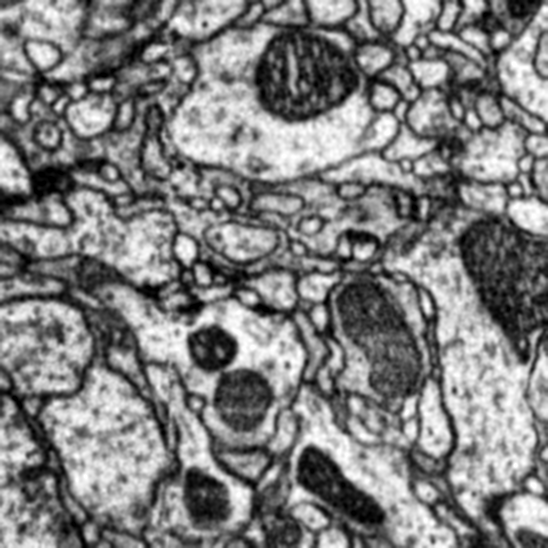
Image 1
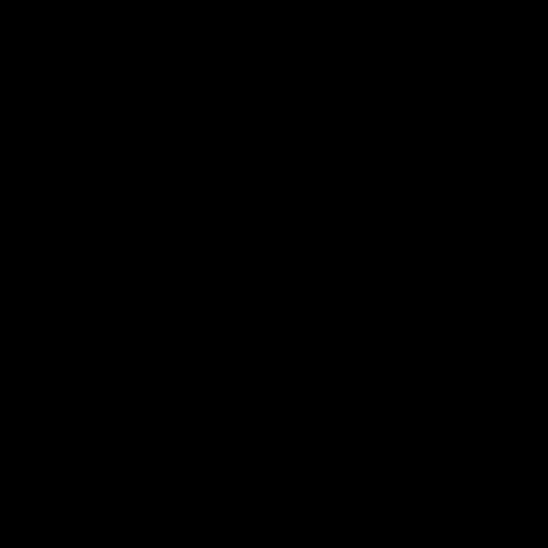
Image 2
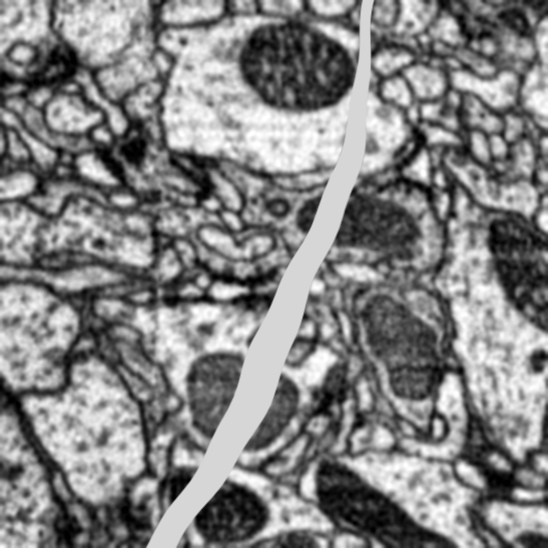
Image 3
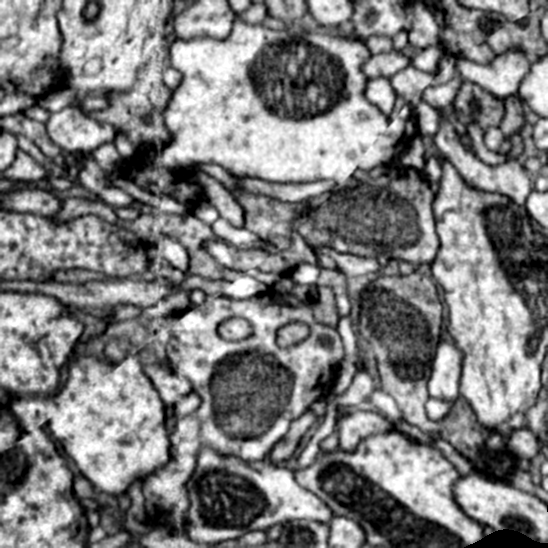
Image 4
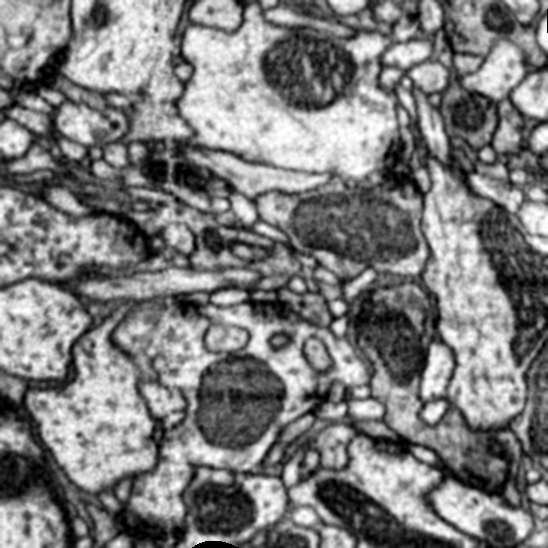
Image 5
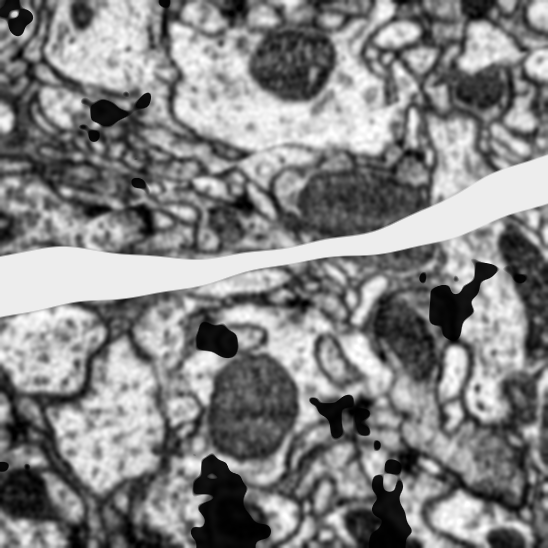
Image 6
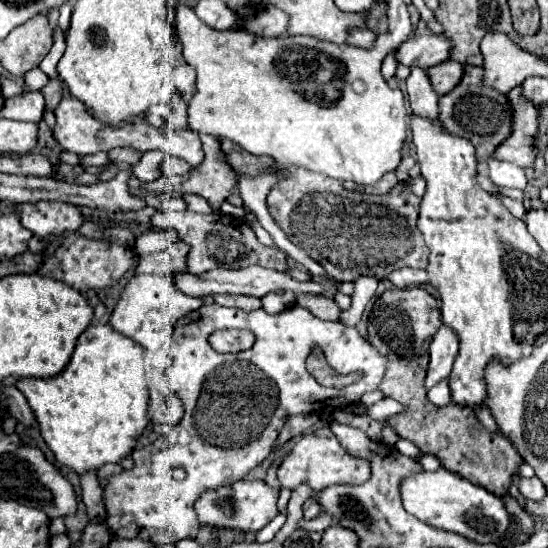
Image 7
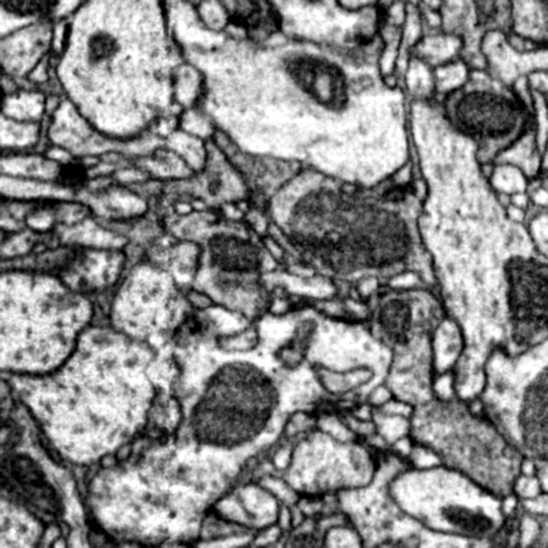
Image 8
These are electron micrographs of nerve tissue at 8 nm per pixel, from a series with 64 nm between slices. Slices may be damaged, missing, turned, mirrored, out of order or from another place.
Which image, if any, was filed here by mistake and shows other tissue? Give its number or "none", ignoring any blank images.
none

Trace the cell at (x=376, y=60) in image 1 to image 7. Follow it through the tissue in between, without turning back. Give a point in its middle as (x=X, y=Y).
(x=428, y=51)

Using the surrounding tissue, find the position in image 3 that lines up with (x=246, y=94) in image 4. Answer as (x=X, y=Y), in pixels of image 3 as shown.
(x=240, y=80)

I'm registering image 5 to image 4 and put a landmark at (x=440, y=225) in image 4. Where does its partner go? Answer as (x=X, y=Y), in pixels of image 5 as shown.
(x=430, y=233)

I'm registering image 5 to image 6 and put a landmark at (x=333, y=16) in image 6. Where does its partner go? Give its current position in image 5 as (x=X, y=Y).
(x=350, y=30)

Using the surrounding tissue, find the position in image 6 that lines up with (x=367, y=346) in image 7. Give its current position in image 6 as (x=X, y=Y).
(x=381, y=345)

